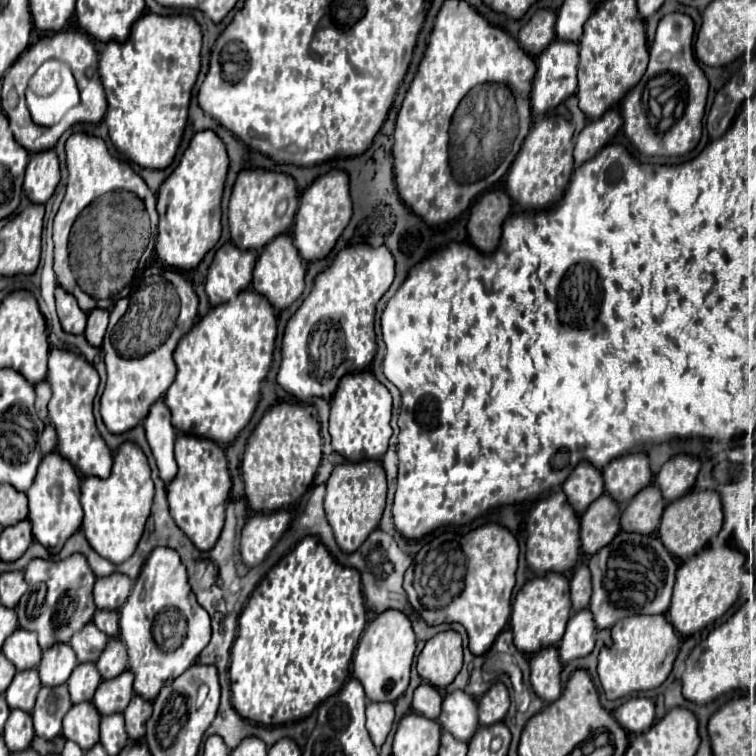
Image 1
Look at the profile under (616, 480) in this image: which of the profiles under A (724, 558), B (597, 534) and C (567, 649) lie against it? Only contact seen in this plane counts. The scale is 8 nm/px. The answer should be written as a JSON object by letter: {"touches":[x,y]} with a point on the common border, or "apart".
{"A":"apart","B":{"touches":[613,499]},"C":"apart"}

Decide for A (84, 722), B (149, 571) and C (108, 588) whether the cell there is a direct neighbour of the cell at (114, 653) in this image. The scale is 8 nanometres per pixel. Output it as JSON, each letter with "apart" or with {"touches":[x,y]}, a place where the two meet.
{"A":"apart","B":{"touches":[126,651]},"C":"apart"}

